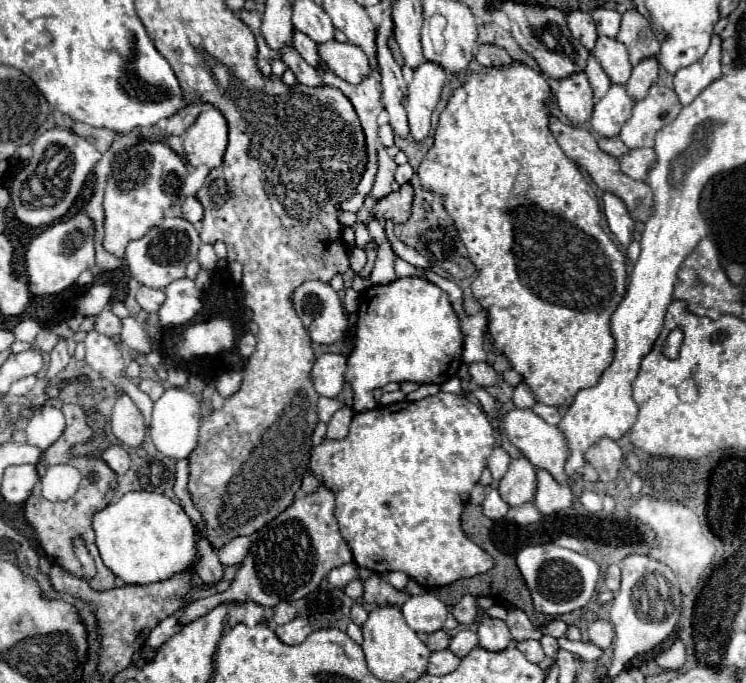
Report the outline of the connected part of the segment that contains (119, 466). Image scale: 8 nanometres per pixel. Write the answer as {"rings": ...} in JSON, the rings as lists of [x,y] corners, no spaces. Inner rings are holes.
{"rings":[[[118,444],[108,446],[108,448],[100,454],[100,458],[102,458],[118,476],[122,476],[122,474],[128,470],[128,466],[130,466],[130,456],[128,456],[126,448],[124,448],[124,446],[118,446]]]}

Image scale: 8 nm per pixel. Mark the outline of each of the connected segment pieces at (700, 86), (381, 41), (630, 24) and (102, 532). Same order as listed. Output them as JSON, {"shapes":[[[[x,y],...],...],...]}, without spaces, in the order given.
{"shapes":[[[[718,34],[712,36],[712,44],[702,60],[682,68],[674,76],[674,90],[680,98],[680,102],[686,106],[690,104],[710,82],[722,76],[720,68],[720,50],[722,50],[722,38]]],[[[384,8],[384,20],[382,20],[382,26],[380,26],[378,38],[376,38],[378,68],[382,74],[382,102],[390,116],[390,126],[392,126],[394,134],[400,138],[408,138],[410,136],[410,128],[408,128],[408,120],[406,120],[408,86],[404,82],[402,68],[396,64],[396,60],[392,58],[390,48],[388,48],[388,38],[394,28],[390,12],[392,12],[392,8]]],[[[636,10],[622,14],[622,26],[616,40],[628,48],[632,66],[644,58],[654,58],[660,52],[660,42],[656,40],[650,22]]],[[[136,490],[108,504],[92,518],[102,562],[126,584],[150,584],[184,572],[196,558],[196,528],[180,504],[170,498]]]]}

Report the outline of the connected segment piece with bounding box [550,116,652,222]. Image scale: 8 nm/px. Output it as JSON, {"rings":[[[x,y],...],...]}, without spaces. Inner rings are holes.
{"rings":[[[554,116],[550,118],[550,130],[556,136],[560,148],[568,154],[568,158],[572,158],[580,166],[584,166],[588,170],[588,174],[592,176],[592,180],[596,182],[598,188],[602,188],[604,192],[616,194],[628,206],[628,212],[632,214],[634,220],[640,220],[640,222],[646,222],[648,220],[648,214],[652,214],[652,188],[646,182],[638,182],[638,180],[628,178],[620,170],[618,160],[598,148],[598,140],[594,138],[592,132],[588,132],[584,128],[578,128],[578,126],[566,126],[558,118],[554,118]]]}

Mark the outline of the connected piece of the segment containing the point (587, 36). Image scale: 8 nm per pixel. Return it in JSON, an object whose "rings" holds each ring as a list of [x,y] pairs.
{"rings":[[[570,12],[568,14],[568,28],[572,32],[572,36],[588,50],[594,48],[598,32],[596,32],[596,24],[592,22],[592,16],[586,12]]]}

